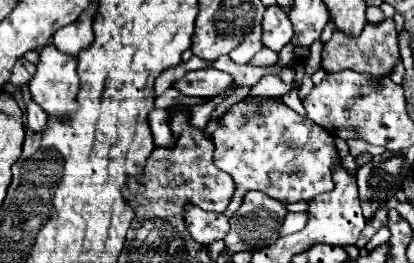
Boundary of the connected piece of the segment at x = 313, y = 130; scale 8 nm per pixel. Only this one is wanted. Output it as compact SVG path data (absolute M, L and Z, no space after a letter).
M252 98L244 100L244 106L232 106L220 128L212 134L214 138L214 162L220 170L228 172L234 180L234 196L222 214L204 211L188 204L184 210L186 228L192 238L200 244L212 244L226 236L230 216L242 204L242 196L248 190L262 190L270 196L276 196L282 202L300 202L312 200L320 192L330 192L332 182L332 164L338 160L338 150L334 138L318 124L308 118L302 118L284 104L278 104L272 98Z

